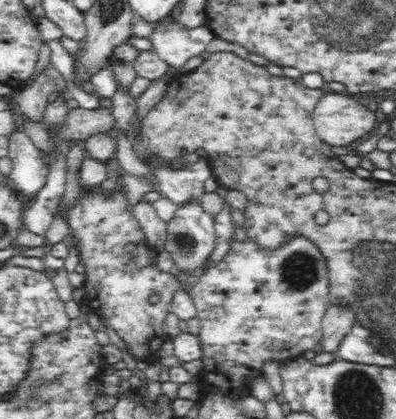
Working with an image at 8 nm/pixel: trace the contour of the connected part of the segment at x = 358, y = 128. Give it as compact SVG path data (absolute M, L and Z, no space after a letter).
M327 90L327 94L323 99L319 99L315 107L312 122L315 125L316 135L329 147L335 145L351 148L357 139L376 129L380 116L374 106L362 105L357 100L350 99L345 92L340 94Z

